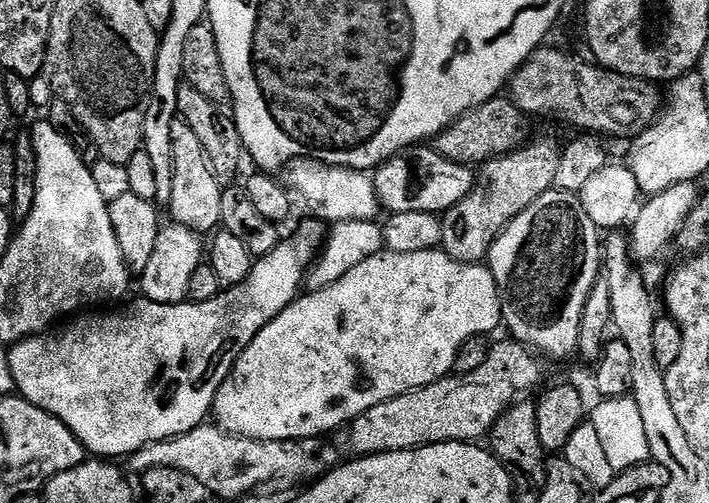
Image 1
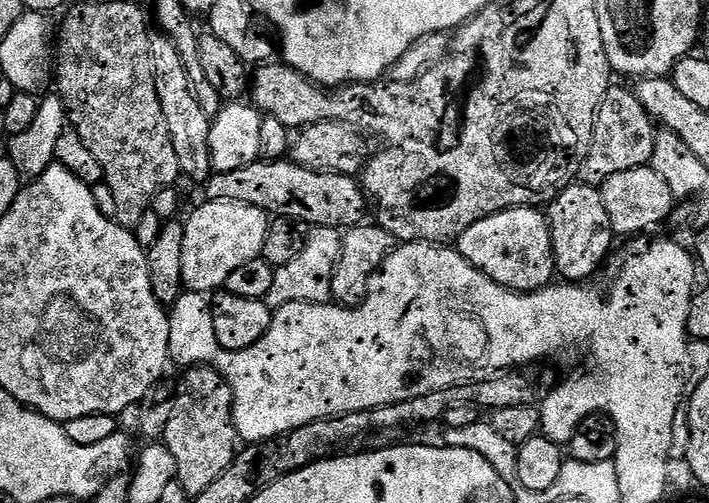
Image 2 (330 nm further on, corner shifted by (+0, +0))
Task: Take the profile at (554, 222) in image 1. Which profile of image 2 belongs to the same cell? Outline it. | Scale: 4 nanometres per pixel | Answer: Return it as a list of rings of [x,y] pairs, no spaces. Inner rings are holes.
[[[536,206],[508,208],[482,218],[482,222],[474,222],[474,226],[460,236],[458,251],[491,280],[513,292],[536,292],[547,288],[556,276],[552,231],[547,215]]]

